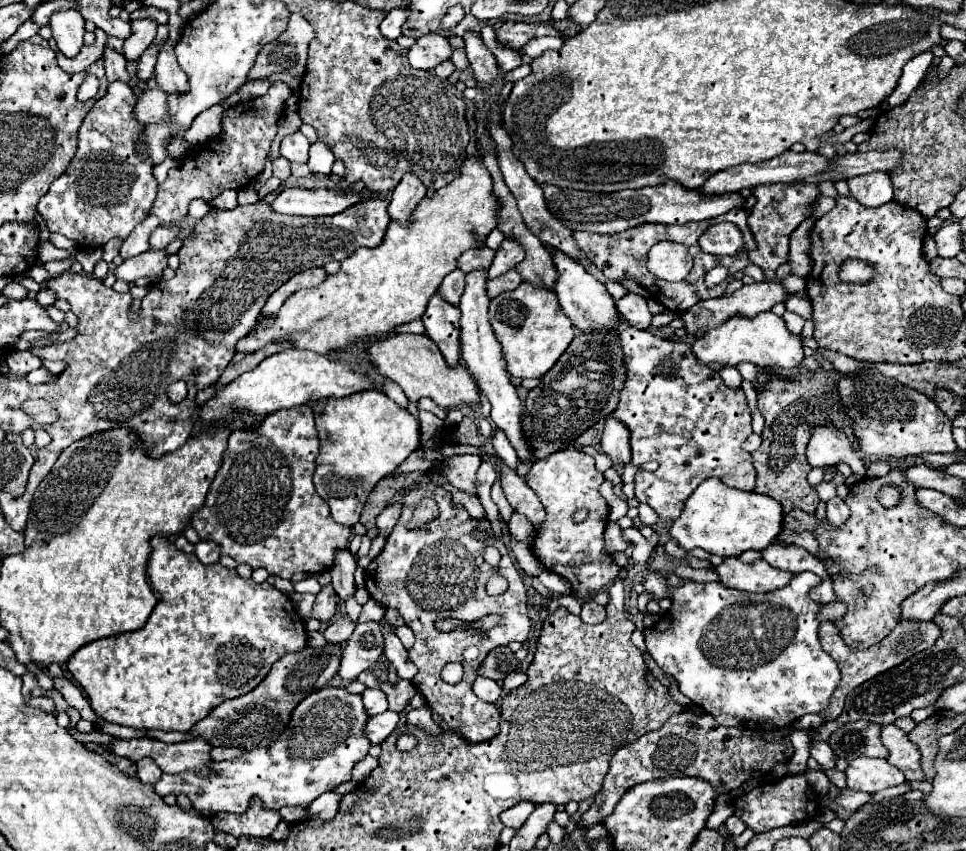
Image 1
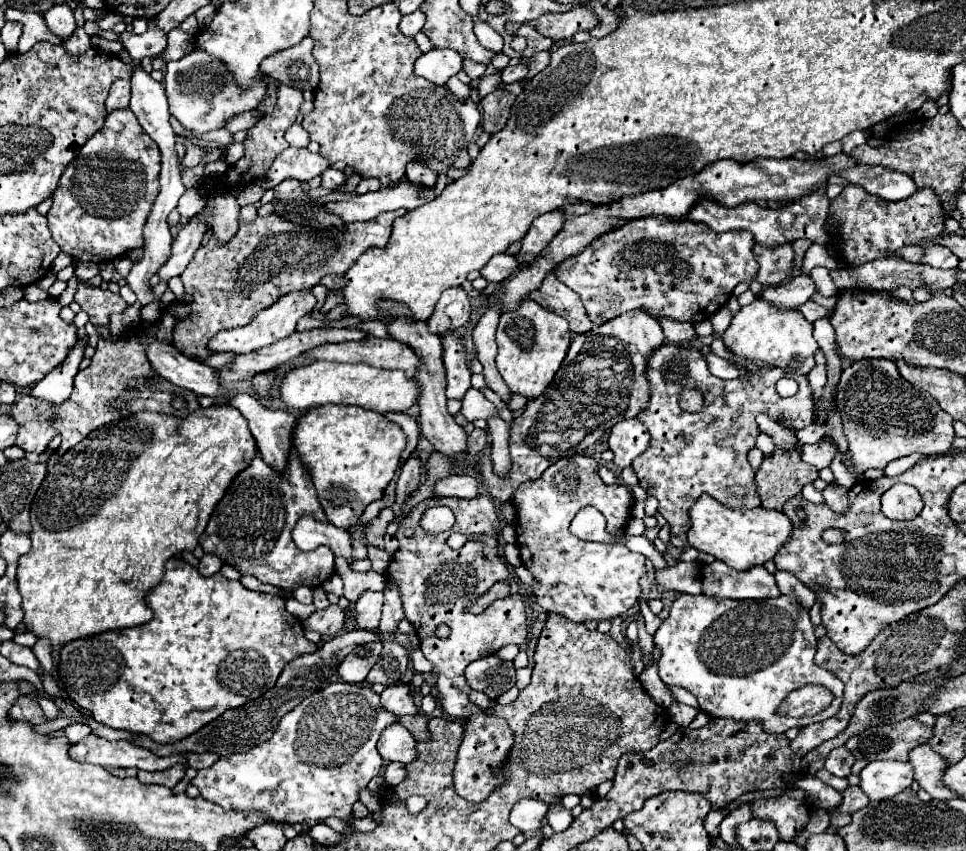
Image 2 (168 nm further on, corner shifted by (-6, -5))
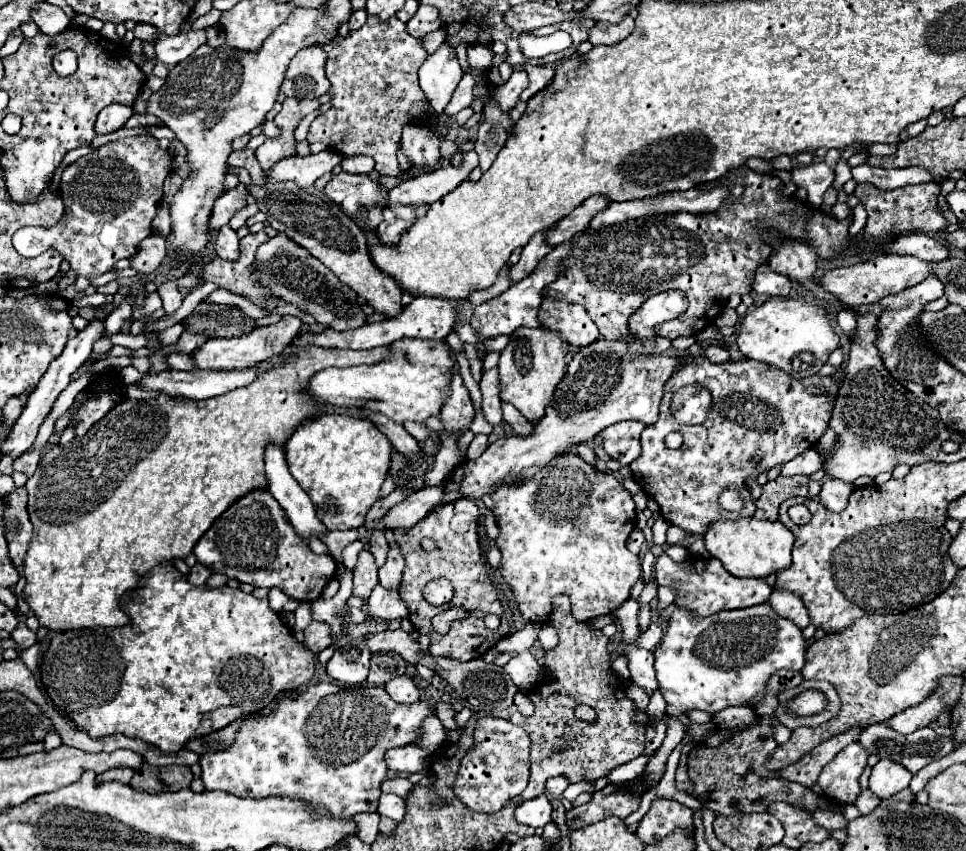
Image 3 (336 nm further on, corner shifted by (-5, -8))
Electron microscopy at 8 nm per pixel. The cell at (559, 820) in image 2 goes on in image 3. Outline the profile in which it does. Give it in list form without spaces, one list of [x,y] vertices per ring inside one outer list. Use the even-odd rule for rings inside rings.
[[[554,776],[554,778],[548,778],[546,780],[546,790],[554,796],[554,798],[560,798],[562,796],[562,792],[568,788],[568,780],[566,778],[562,778],[562,776]]]

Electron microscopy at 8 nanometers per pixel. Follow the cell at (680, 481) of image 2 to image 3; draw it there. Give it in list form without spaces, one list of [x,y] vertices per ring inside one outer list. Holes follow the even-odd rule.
[[[688,356],[688,362],[664,386],[658,422],[642,432],[642,454],[630,464],[632,478],[658,502],[662,516],[688,534],[704,534],[716,520],[750,518],[756,506],[750,500],[750,492],[744,490],[744,482],[818,444],[828,428],[838,386],[832,376],[822,378],[814,374],[798,380],[784,370],[756,360],[712,364],[702,356]],[[688,384],[700,384],[712,394],[710,422],[702,426],[678,424],[670,414],[672,394]],[[810,386],[824,386],[826,394],[814,396],[808,392]],[[668,432],[682,434],[684,444],[678,450],[666,448],[664,438]],[[754,456],[760,456],[758,466],[752,464]],[[728,488],[740,490],[740,496],[746,500],[740,512],[728,512],[718,504],[720,494]]]

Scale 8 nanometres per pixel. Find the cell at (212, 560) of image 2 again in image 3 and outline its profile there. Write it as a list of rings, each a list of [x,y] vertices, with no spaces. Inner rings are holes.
[[[196,564],[196,566],[190,570],[188,580],[190,580],[192,584],[200,586],[200,584],[204,584],[204,582],[208,580],[208,576],[210,576],[210,570],[208,570],[206,566],[202,566],[202,564]]]

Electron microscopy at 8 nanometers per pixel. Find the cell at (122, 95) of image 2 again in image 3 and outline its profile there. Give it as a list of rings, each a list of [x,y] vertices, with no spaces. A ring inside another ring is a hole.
[[[124,104],[106,106],[102,110],[102,114],[98,114],[94,130],[96,130],[96,134],[110,134],[114,130],[120,130],[132,114],[134,114],[134,110],[130,106],[124,106]]]

